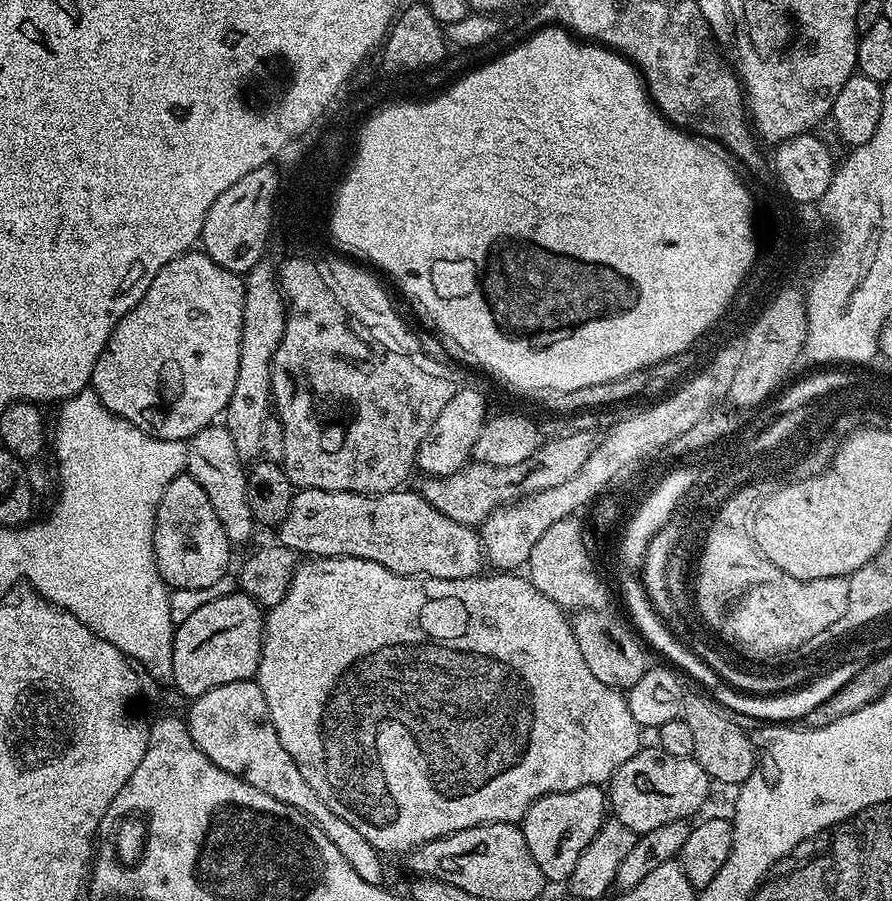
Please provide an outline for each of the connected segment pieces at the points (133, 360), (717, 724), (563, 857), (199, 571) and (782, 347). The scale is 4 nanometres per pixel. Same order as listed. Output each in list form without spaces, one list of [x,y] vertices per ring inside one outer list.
[[[189,250],[183,256],[176,256],[150,282],[150,290],[134,306],[134,310],[127,312],[118,322],[118,326],[110,334],[98,362],[94,366],[91,391],[98,394],[102,406],[113,412],[118,418],[138,426],[148,436],[157,436],[163,440],[183,440],[188,442],[192,436],[203,428],[221,419],[224,407],[230,402],[230,394],[234,394],[234,382],[238,379],[238,358],[240,357],[240,343],[242,342],[242,314],[244,313],[244,280],[237,273],[218,266],[218,262],[204,253],[203,250]]]
[[[689,691],[682,705],[682,719],[690,726],[690,735],[694,737],[694,759],[715,783],[717,780],[720,784],[733,786],[744,784],[758,763],[757,749],[752,749],[753,737],[739,723],[736,725],[732,721],[735,720],[733,713],[724,705],[707,694],[696,692]]]
[[[598,784],[569,792],[552,792],[532,803],[523,818],[522,827],[526,846],[530,846],[530,854],[534,862],[538,862],[538,870],[542,870],[545,881],[568,881],[578,858],[582,858],[582,850],[590,846],[594,834],[598,834],[605,819],[606,792]]]
[[[181,474],[166,486],[162,502],[156,511],[154,530],[156,570],[165,584],[176,588],[212,588],[228,568],[230,543],[214,506],[192,476]]]
[[[788,286],[792,288],[780,288],[779,291],[775,293],[775,296],[772,297],[759,309],[758,314],[760,314],[760,317],[756,319],[753,319],[751,323],[749,323],[747,326],[752,329],[752,335],[751,339],[748,340],[748,348],[746,353],[744,354],[743,364],[740,366],[739,371],[737,374],[735,374],[733,378],[733,384],[729,387],[728,396],[731,401],[734,401],[735,407],[740,410],[746,410],[746,408],[750,408],[750,410],[756,410],[760,408],[762,404],[766,400],[768,400],[769,397],[773,395],[789,379],[787,377],[792,372],[792,367],[795,366],[796,363],[799,362],[799,360],[802,360],[802,357],[804,356],[804,343],[806,342],[806,330],[808,329],[808,323],[806,322],[806,306],[804,305],[804,297],[805,293],[803,291],[800,292],[798,289],[794,288],[796,286]]]

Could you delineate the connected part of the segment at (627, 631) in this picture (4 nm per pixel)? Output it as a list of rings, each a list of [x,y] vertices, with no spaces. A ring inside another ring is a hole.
[[[600,610],[577,611],[572,620],[572,629],[578,638],[582,658],[586,666],[590,666],[594,678],[598,678],[598,682],[606,682],[606,686],[611,688],[629,690],[650,667],[649,653],[627,619],[604,615],[608,614]]]

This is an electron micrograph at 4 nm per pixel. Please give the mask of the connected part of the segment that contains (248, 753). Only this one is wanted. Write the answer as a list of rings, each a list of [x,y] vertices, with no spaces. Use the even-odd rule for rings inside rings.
[[[239,680],[214,687],[206,694],[195,697],[191,704],[188,716],[186,715],[188,732],[195,745],[216,766],[246,781],[248,785],[262,790],[263,793],[270,794],[272,798],[277,798],[284,805],[292,805],[299,812],[306,813],[334,842],[342,856],[350,862],[351,868],[362,878],[386,876],[379,849],[366,841],[366,838],[344,818],[334,814],[303,778],[297,763],[290,758],[290,754],[286,752],[281,739],[278,738],[277,731],[274,730],[269,716],[269,706],[257,681]]]

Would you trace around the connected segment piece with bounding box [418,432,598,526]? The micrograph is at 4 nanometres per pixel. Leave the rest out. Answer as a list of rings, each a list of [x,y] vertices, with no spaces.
[[[591,432],[573,434],[561,440],[549,439],[541,443],[526,462],[518,462],[518,466],[502,466],[495,468],[483,462],[472,462],[449,476],[424,476],[418,491],[446,518],[454,518],[454,522],[462,522],[469,526],[479,526],[492,512],[496,512],[505,504],[514,504],[526,496],[533,496],[542,490],[550,490],[550,486],[560,486],[582,466],[586,466],[586,458],[596,448],[597,437]]]

